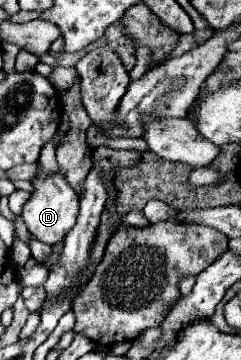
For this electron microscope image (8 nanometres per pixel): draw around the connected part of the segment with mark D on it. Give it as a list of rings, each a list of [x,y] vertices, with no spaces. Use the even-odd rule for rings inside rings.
[[[61,173],[51,175],[47,179],[41,179],[37,175],[31,183],[35,187],[35,191],[33,191],[31,199],[23,205],[23,215],[21,217],[23,217],[29,233],[35,239],[39,239],[41,243],[53,247],[53,243],[61,243],[65,239],[65,235],[71,231],[73,223],[77,221],[77,203],[79,203],[79,197],[69,187],[69,183],[65,181],[65,177]]]

